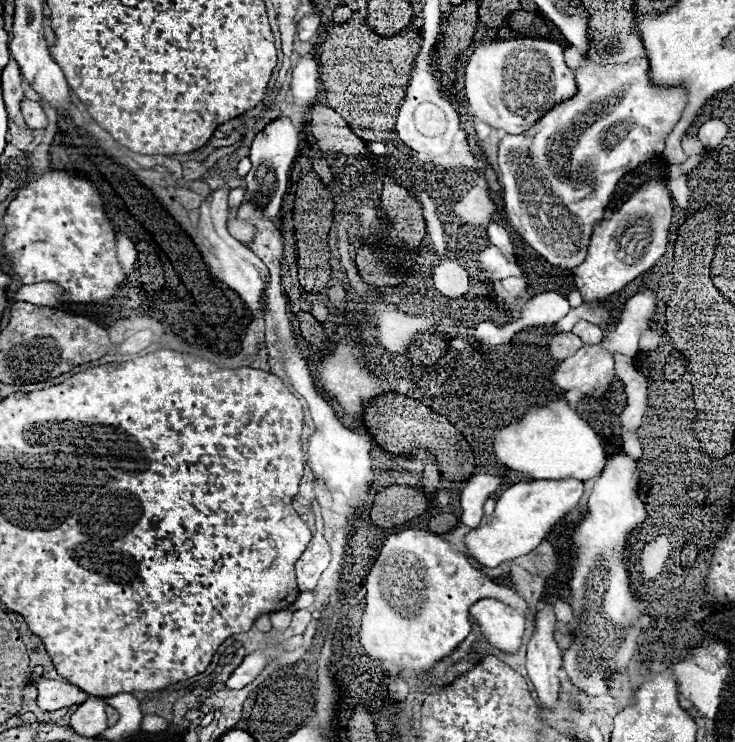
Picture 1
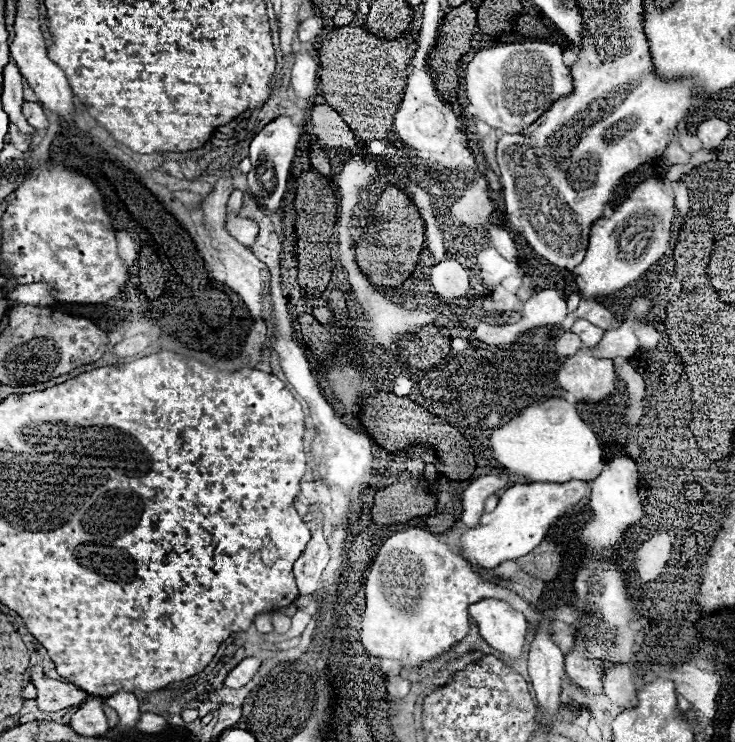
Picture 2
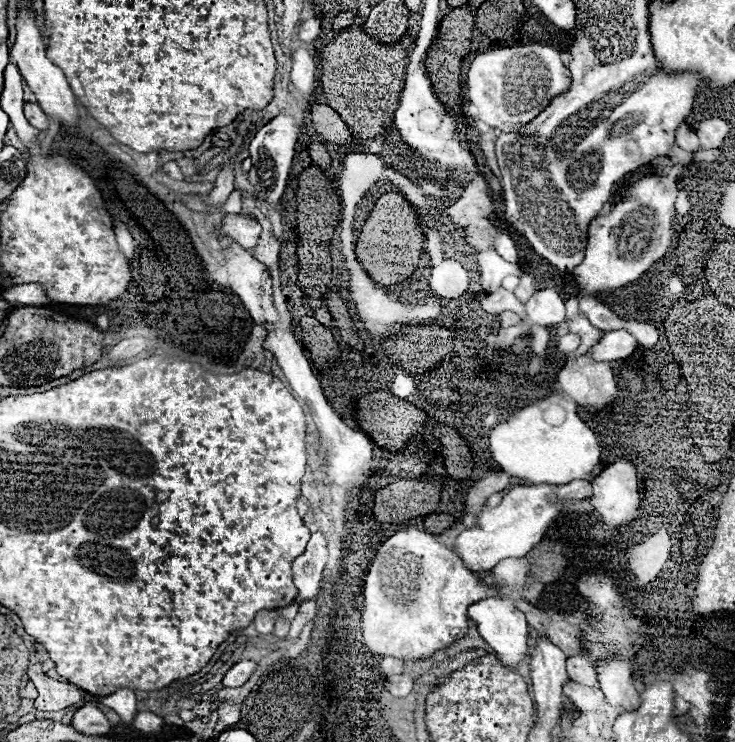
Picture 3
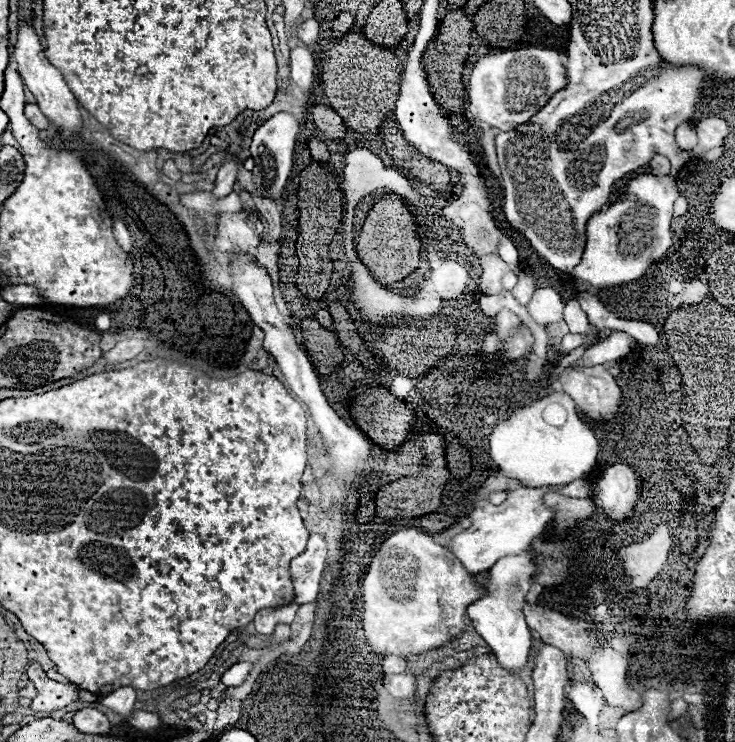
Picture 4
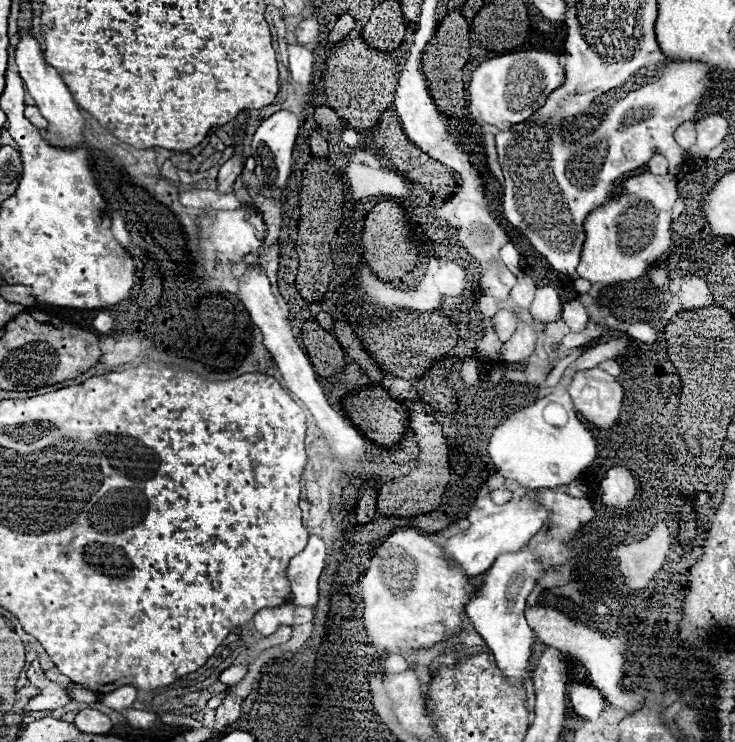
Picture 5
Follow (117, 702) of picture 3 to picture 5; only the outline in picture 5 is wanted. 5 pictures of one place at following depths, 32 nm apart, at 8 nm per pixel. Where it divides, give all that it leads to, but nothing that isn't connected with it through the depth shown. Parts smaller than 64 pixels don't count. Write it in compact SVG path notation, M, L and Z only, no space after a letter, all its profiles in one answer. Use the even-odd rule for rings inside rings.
M122 686L102 698L102 704L112 706L114 710L130 710L136 700L136 688L134 686Z

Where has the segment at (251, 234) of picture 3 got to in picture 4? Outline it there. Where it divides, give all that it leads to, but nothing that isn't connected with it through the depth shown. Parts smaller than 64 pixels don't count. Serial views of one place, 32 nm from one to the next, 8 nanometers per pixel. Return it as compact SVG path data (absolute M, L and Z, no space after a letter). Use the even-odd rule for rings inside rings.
M222 212L216 224L216 248L220 252L230 252L238 248L240 252L250 252L260 244L262 222L250 212Z

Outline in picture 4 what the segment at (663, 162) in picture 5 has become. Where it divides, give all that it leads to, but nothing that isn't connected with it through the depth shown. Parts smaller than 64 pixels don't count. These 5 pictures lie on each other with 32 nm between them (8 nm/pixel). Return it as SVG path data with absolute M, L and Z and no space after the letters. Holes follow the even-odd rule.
M654 156L650 160L650 170L652 174L669 174L670 165L664 156Z

